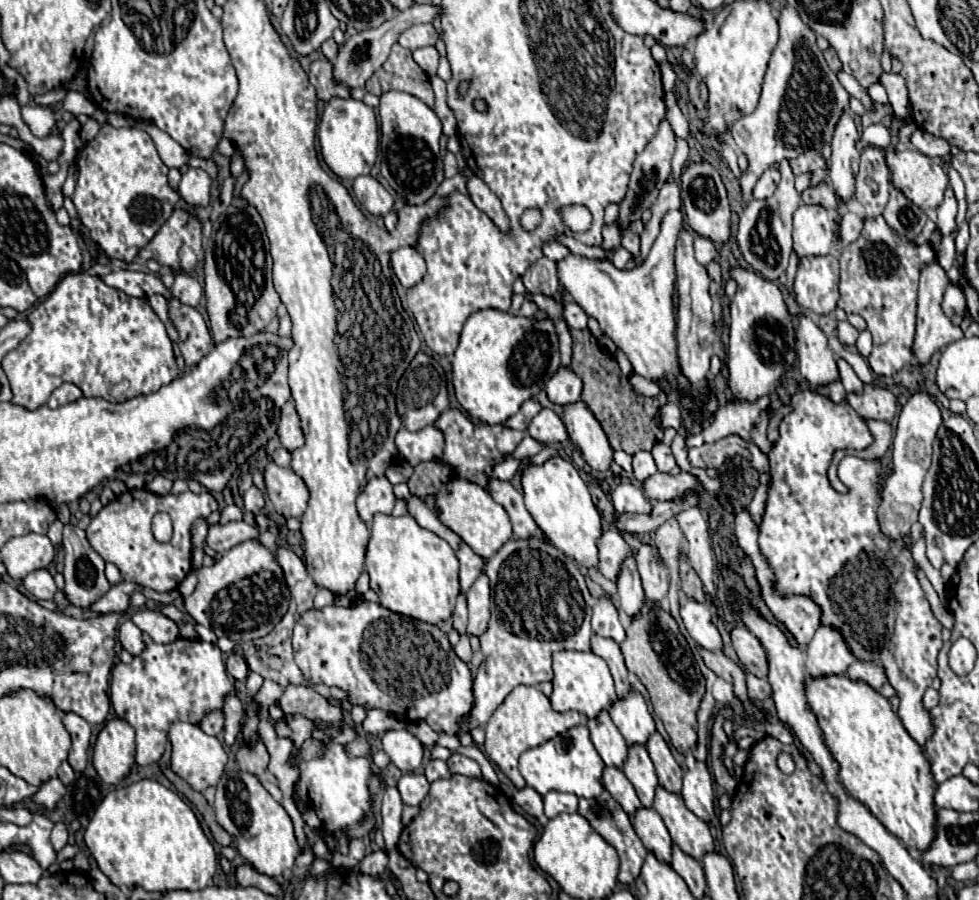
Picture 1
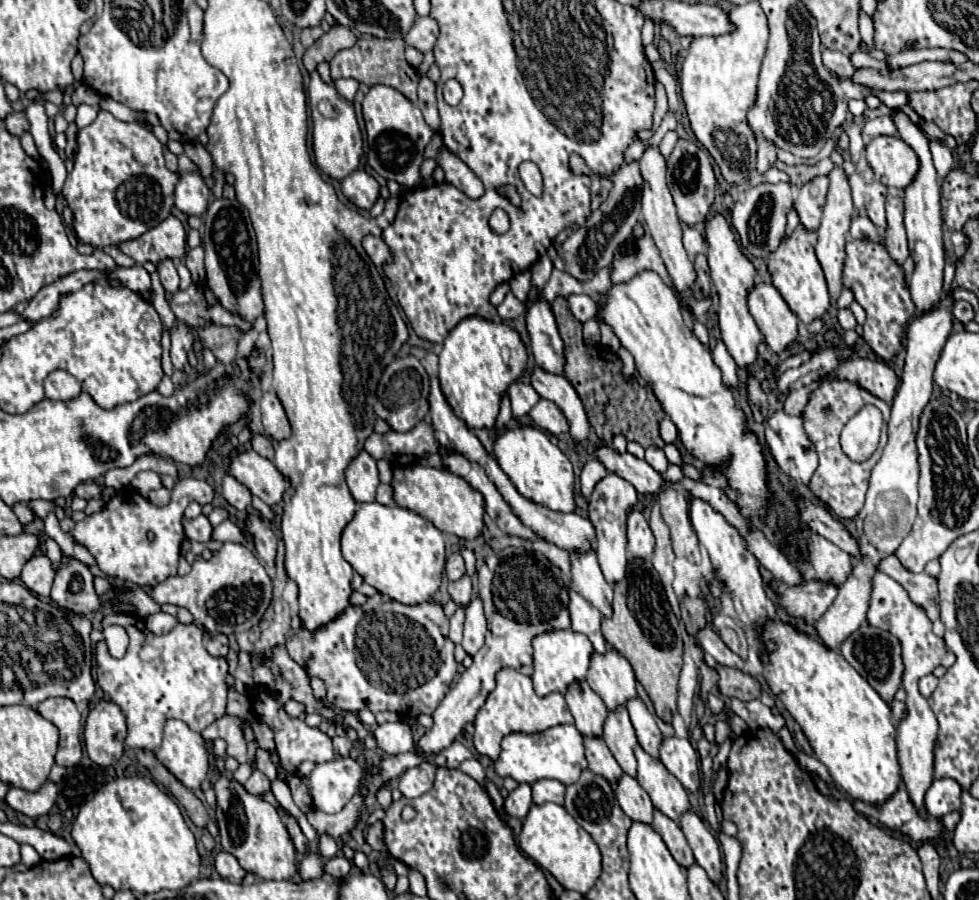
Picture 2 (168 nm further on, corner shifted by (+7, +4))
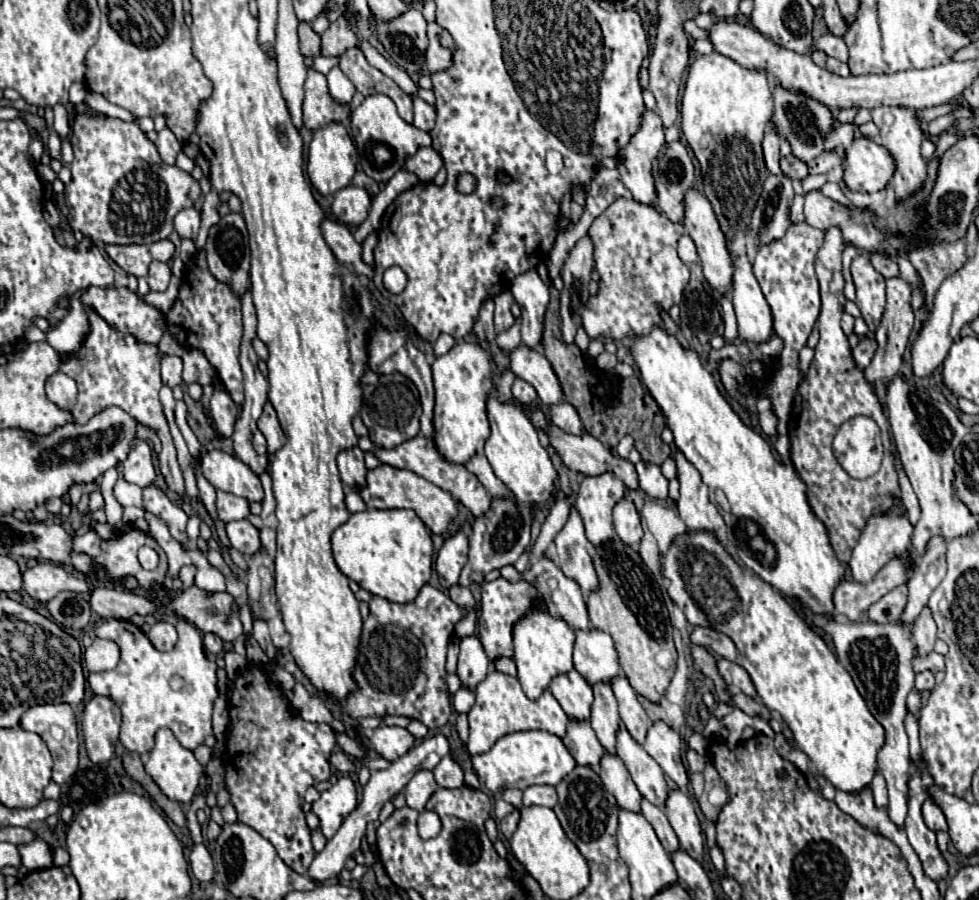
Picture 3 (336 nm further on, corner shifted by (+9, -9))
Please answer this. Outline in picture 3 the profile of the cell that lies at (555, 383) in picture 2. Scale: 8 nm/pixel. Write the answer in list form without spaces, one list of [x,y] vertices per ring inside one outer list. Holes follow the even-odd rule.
[[[520,344],[510,352],[510,368],[518,378],[530,382],[536,388],[540,400],[546,406],[554,406],[562,400],[560,382],[542,352]]]

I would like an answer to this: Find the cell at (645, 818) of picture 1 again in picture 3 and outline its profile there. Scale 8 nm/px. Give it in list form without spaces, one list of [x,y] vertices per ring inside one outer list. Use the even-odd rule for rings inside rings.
[[[604,752],[604,756],[600,758],[600,778],[602,778],[606,790],[610,790],[610,794],[614,794],[620,808],[640,812],[642,796],[640,796],[638,788],[634,786],[624,762],[616,754]]]

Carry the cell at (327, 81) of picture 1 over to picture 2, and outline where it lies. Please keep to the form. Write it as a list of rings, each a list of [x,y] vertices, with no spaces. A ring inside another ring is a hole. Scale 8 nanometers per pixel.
[[[342,25],[332,27],[324,37],[320,37],[312,47],[306,49],[302,59],[304,67],[308,69],[308,73],[314,73],[318,63],[330,63],[338,51],[352,49],[354,43],[356,43],[356,37],[350,29]]]

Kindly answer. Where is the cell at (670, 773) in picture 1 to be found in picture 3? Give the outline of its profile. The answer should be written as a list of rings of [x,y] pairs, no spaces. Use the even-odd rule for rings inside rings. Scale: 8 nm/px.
[[[620,674],[618,678],[612,678],[612,690],[618,702],[618,710],[620,710],[620,718],[626,724],[628,732],[642,744],[642,738],[646,736],[646,726],[650,726],[650,718],[646,714],[646,710],[642,708],[642,704],[636,698],[634,688],[630,686],[628,678],[624,674]]]

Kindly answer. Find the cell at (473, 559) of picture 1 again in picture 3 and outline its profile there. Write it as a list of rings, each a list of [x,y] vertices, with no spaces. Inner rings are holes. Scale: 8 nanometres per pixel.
[[[464,522],[456,534],[448,536],[442,544],[442,548],[436,554],[436,572],[440,578],[442,588],[450,588],[458,584],[458,576],[462,566],[468,560],[468,534],[470,534],[470,524]]]

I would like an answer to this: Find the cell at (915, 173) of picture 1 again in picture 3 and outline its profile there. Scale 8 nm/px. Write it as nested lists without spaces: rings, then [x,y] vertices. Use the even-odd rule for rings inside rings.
[[[854,138],[846,148],[844,182],[854,192],[878,192],[886,188],[894,174],[894,160],[870,138]]]

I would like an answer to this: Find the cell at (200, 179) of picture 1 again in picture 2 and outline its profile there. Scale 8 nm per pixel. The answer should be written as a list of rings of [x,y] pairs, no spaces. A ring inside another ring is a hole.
[[[180,173],[176,183],[176,207],[186,215],[202,215],[208,207],[210,191],[198,173]]]

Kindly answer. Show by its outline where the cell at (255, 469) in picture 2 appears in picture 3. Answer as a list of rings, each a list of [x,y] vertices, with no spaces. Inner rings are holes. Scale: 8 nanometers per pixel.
[[[210,450],[200,458],[200,470],[216,490],[242,496],[250,502],[262,502],[264,498],[260,478],[232,454]]]

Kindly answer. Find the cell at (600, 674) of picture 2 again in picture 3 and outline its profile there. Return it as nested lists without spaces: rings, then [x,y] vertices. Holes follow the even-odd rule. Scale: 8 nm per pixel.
[[[590,626],[590,630],[574,630],[574,668],[590,682],[610,682],[620,674],[618,654],[610,634]]]

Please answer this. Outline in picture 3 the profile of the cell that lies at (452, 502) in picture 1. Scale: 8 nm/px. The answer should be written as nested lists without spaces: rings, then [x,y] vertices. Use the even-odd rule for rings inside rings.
[[[380,464],[374,470],[368,470],[366,472],[366,486],[358,488],[356,492],[362,496],[362,500],[366,502],[368,508],[380,508],[380,510],[410,508],[410,510],[414,510],[418,514],[418,518],[434,534],[442,534],[446,530],[448,522],[456,516],[456,500],[448,492],[444,492],[436,484],[424,480],[422,476],[418,476],[410,470],[398,470],[398,468],[388,466],[388,464]]]

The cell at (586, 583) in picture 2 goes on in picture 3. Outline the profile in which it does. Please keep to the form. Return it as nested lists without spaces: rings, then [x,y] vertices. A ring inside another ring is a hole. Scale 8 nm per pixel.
[[[572,506],[570,516],[562,530],[554,538],[556,564],[564,570],[568,578],[574,578],[584,594],[598,588],[598,578],[588,554],[588,538],[584,534],[584,524],[578,510]]]

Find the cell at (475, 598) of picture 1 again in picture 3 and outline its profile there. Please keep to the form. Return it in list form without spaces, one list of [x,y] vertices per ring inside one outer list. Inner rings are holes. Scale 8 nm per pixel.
[[[476,636],[462,638],[460,642],[460,658],[458,658],[458,678],[462,686],[476,690],[476,686],[486,678],[490,668],[490,660],[482,650],[482,644]]]

